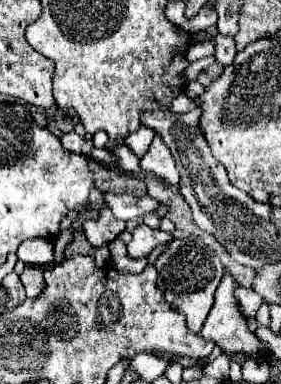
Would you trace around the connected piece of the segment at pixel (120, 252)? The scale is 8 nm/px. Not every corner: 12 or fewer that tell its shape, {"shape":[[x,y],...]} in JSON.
{"shape":[[116,239],[109,244],[114,269],[141,273],[147,257],[133,259],[126,244]]}

